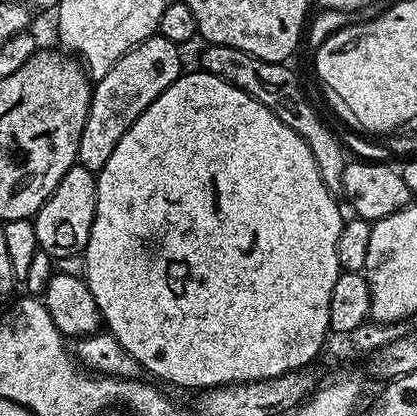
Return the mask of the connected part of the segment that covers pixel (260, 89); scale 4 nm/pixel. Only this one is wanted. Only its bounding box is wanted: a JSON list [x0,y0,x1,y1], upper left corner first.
[200,44,347,193]

